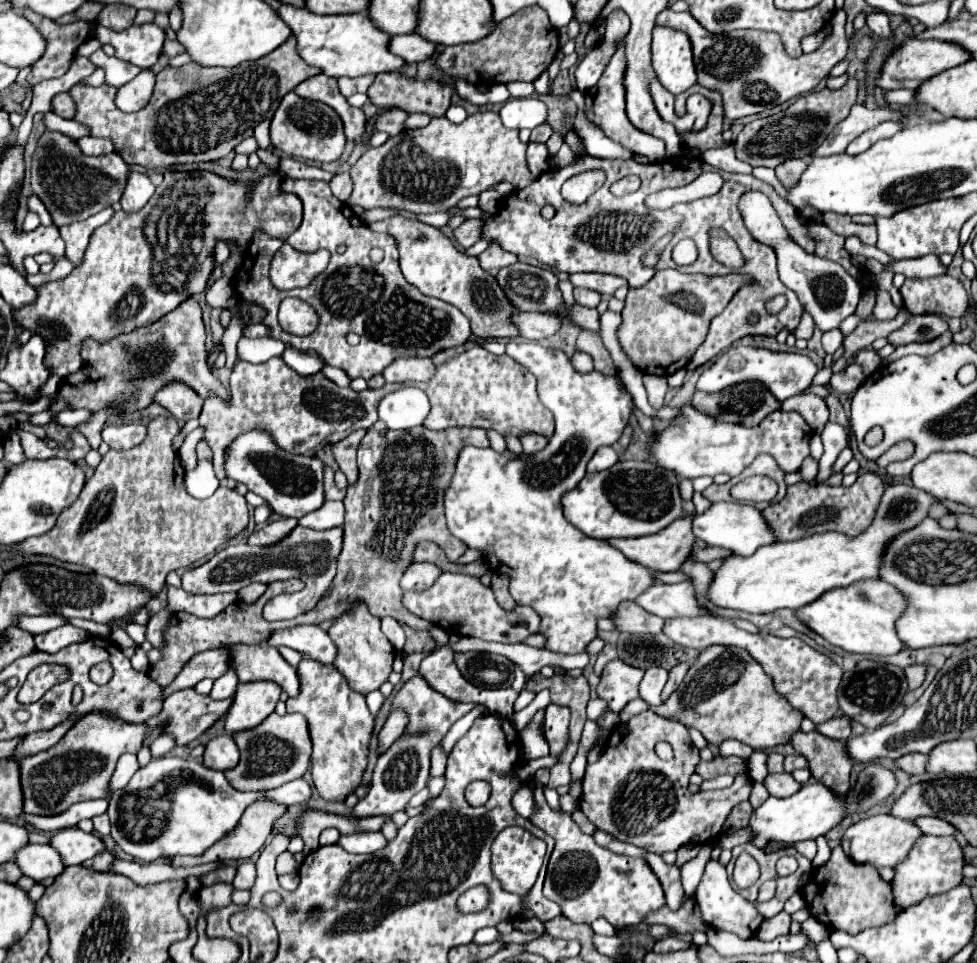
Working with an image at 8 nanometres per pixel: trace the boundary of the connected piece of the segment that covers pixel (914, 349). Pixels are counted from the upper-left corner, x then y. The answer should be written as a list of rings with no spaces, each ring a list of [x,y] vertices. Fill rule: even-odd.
[[[946,332],[946,334],[942,334],[940,338],[936,338],[936,340],[932,340],[932,342],[922,342],[922,344],[906,344],[906,346],[900,346],[900,348],[896,348],[888,358],[884,358],[884,366],[886,364],[892,364],[894,360],[900,360],[900,358],[904,358],[904,356],[908,356],[908,354],[918,354],[918,356],[932,356],[932,354],[936,354],[938,350],[942,350],[944,346],[948,346],[952,342],[952,332]]]

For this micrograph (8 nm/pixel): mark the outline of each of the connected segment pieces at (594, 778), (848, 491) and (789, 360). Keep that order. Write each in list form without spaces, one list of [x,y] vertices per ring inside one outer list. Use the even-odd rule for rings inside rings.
[[[646,710],[616,726],[598,762],[586,766],[580,810],[598,830],[656,854],[718,840],[728,814],[736,804],[750,798],[754,784],[746,772],[740,772],[730,788],[690,794],[688,778],[698,760],[698,748],[690,744],[690,736],[682,724]],[[658,742],[668,742],[674,748],[672,760],[666,762],[658,758],[654,752]],[[712,826],[716,826],[716,834],[708,834]]]
[[[872,472],[860,474],[850,488],[798,482],[794,486],[788,486],[784,500],[764,508],[762,514],[768,520],[768,524],[772,524],[778,542],[800,540],[800,538],[820,534],[820,532],[830,532],[830,530],[856,536],[872,522],[882,494],[884,494],[884,480]]]
[[[736,346],[736,348],[726,350],[724,354],[720,354],[716,358],[716,362],[702,372],[702,376],[700,376],[698,384],[696,384],[696,390],[712,394],[712,392],[720,392],[724,388],[730,388],[732,384],[760,382],[780,402],[784,402],[790,396],[802,394],[810,386],[816,372],[818,372],[816,364],[808,356],[804,356],[800,352],[772,352],[772,350],[764,350],[764,348]]]

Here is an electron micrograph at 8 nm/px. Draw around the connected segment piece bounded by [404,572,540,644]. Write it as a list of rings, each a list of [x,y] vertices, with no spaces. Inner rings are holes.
[[[444,572],[436,584],[422,592],[406,592],[404,606],[424,618],[434,622],[436,626],[444,628],[446,632],[454,632],[460,636],[476,636],[490,642],[502,644],[522,644],[528,636],[540,630],[540,616],[536,610],[528,606],[516,606],[514,610],[504,610],[494,598],[490,586],[484,586],[480,578],[468,574],[454,574]]]

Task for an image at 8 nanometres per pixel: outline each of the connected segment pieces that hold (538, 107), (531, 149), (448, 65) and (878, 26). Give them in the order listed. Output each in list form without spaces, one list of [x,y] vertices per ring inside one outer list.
[[[510,98],[500,108],[504,128],[536,128],[546,122],[546,104],[538,98]]]
[[[538,142],[528,144],[528,166],[534,176],[540,176],[544,170],[548,170],[546,158],[548,158],[546,144],[538,144]]]
[[[528,6],[502,20],[486,38],[472,44],[444,48],[436,58],[436,68],[452,82],[464,78],[474,86],[508,84],[512,81],[534,82],[550,66],[556,52],[558,34],[546,12],[540,6]]]
[[[877,11],[876,13],[870,13],[866,16],[866,24],[868,28],[880,36],[882,40],[888,40],[888,42],[894,42],[894,32],[888,24],[888,15],[882,11]]]

